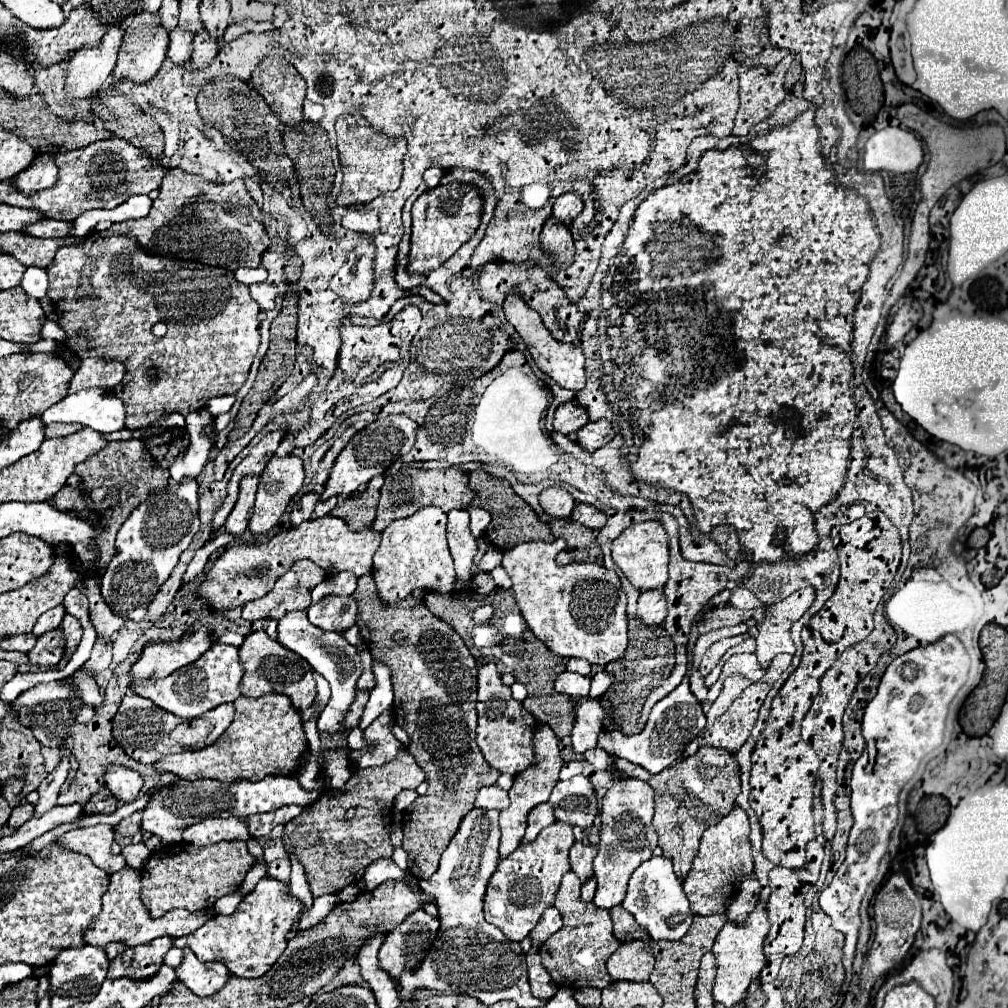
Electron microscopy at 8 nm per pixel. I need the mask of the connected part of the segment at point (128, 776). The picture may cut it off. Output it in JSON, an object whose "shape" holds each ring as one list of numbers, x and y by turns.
{"shape":[[108,765,104,779,108,789,120,803,132,803,142,789,140,773,122,765]]}

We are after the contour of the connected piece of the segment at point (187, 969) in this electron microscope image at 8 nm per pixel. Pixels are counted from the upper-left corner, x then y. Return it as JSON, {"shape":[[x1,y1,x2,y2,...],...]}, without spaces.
{"shape":[[184,949,186,957,178,971,178,979,198,997,210,997,218,993,228,981,228,969,224,963,200,963,190,949]]}

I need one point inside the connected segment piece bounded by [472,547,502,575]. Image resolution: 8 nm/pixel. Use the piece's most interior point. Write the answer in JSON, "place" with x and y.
{"place":[493,557]}

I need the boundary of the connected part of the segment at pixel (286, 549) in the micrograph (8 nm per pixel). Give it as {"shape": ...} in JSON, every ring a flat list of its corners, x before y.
{"shape":[[326,515,326,517,320,517,320,519,310,519,310,521,304,521,300,527,290,527,290,529,284,529,280,531,278,535,274,535,268,543,262,543,262,545,248,545,248,543,242,543,242,545,232,545,228,547,214,563,214,567,208,571,206,575,206,581,200,585,198,589,198,595,202,599,206,599,206,603,212,607,212,609,232,609,232,607,238,607,238,605,244,605,248,601,254,601,258,597,264,597,276,583,278,577,282,577,296,561,300,559,310,559,314,561,318,567,322,567,328,575,336,575,340,571,352,571,356,577,362,577,366,573,372,571,372,557,376,553,380,545,380,533,374,531,372,527,364,527,360,531,350,531,348,529,348,523,344,519,338,519,334,515]]}

